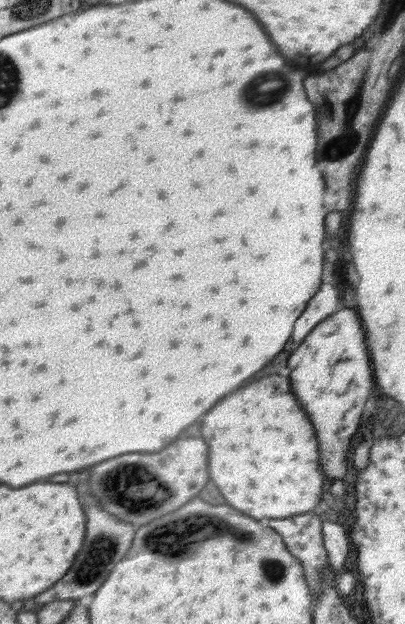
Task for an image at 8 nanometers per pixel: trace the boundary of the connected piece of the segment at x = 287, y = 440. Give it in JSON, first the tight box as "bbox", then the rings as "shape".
{"bbox":[199,376,325,520],"shape":[[[267,376],[259,386],[255,380],[231,392],[203,416],[199,430],[209,446],[209,478],[229,506],[257,520],[305,514],[322,500],[325,478],[319,468],[315,428],[291,394],[290,382],[283,376]]]}

